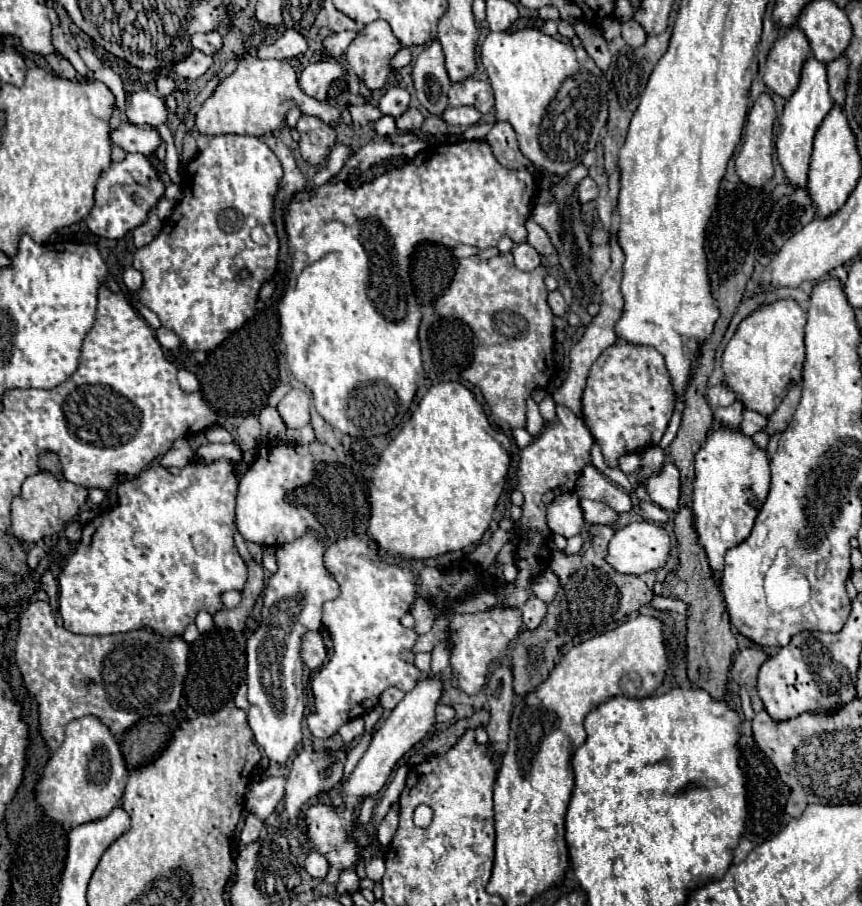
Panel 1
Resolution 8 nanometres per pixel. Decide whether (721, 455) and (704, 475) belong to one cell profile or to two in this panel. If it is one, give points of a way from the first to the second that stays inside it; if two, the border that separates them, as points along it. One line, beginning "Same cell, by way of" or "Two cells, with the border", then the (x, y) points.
Same cell, by way of (716, 466)

